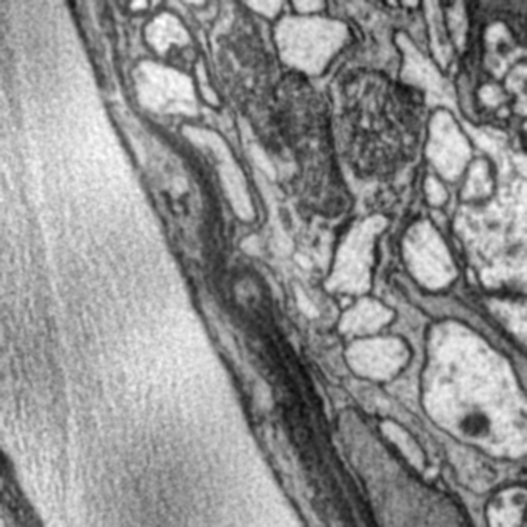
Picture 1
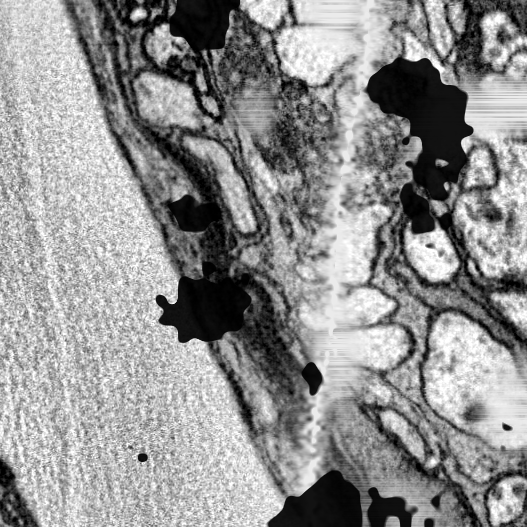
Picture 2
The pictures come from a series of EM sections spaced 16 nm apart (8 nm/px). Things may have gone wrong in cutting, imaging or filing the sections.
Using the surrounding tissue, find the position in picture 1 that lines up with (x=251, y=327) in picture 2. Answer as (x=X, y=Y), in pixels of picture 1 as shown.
(x=251, y=317)

